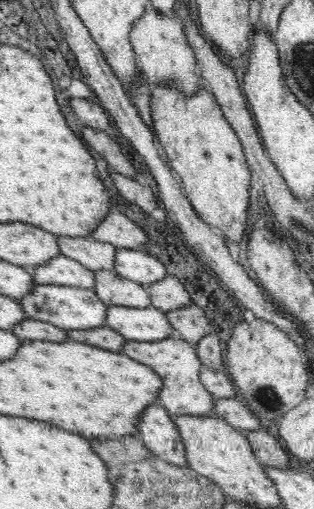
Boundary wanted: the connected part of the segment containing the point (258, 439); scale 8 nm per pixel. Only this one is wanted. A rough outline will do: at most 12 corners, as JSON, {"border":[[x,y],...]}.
{"border":[[242,431],[263,466],[289,468],[293,457],[267,431]]}

